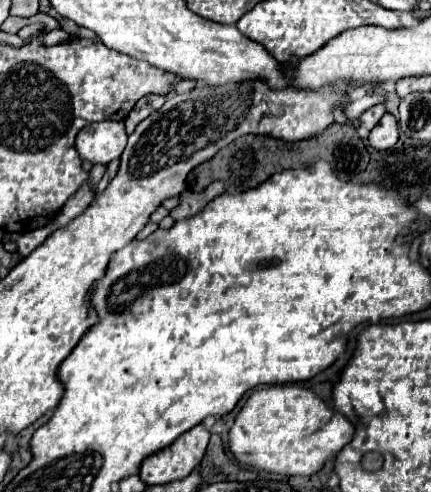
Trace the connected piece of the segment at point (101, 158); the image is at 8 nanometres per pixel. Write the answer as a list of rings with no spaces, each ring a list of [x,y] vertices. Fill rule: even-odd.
[[[102,120],[82,128],[76,136],[76,150],[82,160],[92,164],[108,164],[118,158],[126,148],[124,122]]]

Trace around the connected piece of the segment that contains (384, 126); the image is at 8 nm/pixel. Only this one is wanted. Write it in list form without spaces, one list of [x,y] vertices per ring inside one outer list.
[[[386,112],[382,120],[370,130],[368,142],[376,150],[388,150],[398,142],[398,122],[390,112]]]

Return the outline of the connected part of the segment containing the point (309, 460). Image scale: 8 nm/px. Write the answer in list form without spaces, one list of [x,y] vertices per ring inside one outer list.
[[[270,386],[252,392],[244,406],[240,408],[234,426],[228,432],[228,446],[234,458],[248,468],[264,470],[278,476],[310,476],[316,474],[328,456],[334,456],[340,452],[342,446],[346,446],[352,440],[354,426],[342,416],[332,412],[328,404],[324,404],[314,392],[302,388],[302,386]]]

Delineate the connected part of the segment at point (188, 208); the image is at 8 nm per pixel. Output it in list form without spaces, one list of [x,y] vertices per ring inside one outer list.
[[[216,180],[216,182],[212,182],[206,190],[202,190],[202,192],[182,192],[180,194],[180,204],[174,208],[174,210],[170,210],[170,216],[174,218],[174,220],[182,220],[182,218],[188,218],[188,216],[192,216],[192,214],[196,214],[196,212],[200,212],[200,208],[204,208],[212,198],[216,198],[218,194],[222,194],[224,192],[224,186],[220,184],[220,180]]]

